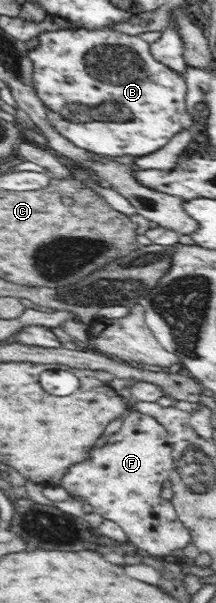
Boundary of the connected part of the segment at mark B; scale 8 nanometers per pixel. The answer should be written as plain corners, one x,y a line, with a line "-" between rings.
76,27
75,29
59,29
59,31
47,31
37,35
39,39
39,47
29,51
29,59
31,59
34,69
33,81
37,97
43,102
46,109
46,116
49,123
63,136
69,139
81,149
86,149
98,155
134,155
136,157
153,153
167,145
172,137
175,137
181,130
195,128
196,131
200,125
193,119
193,116
186,112
185,96
187,93
186,81
183,75
178,75
176,71
169,69
163,63
153,59
150,51
150,44
141,39
139,36
127,35
113,29
96,29
89,30

